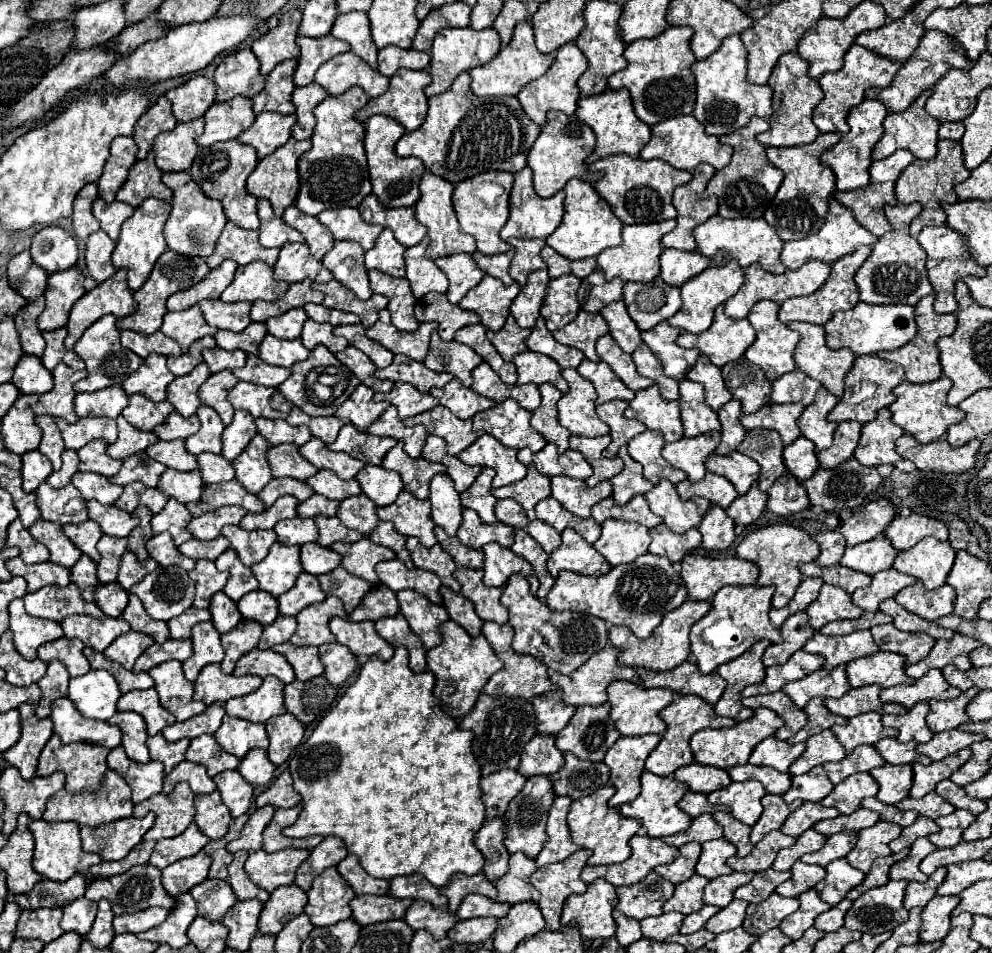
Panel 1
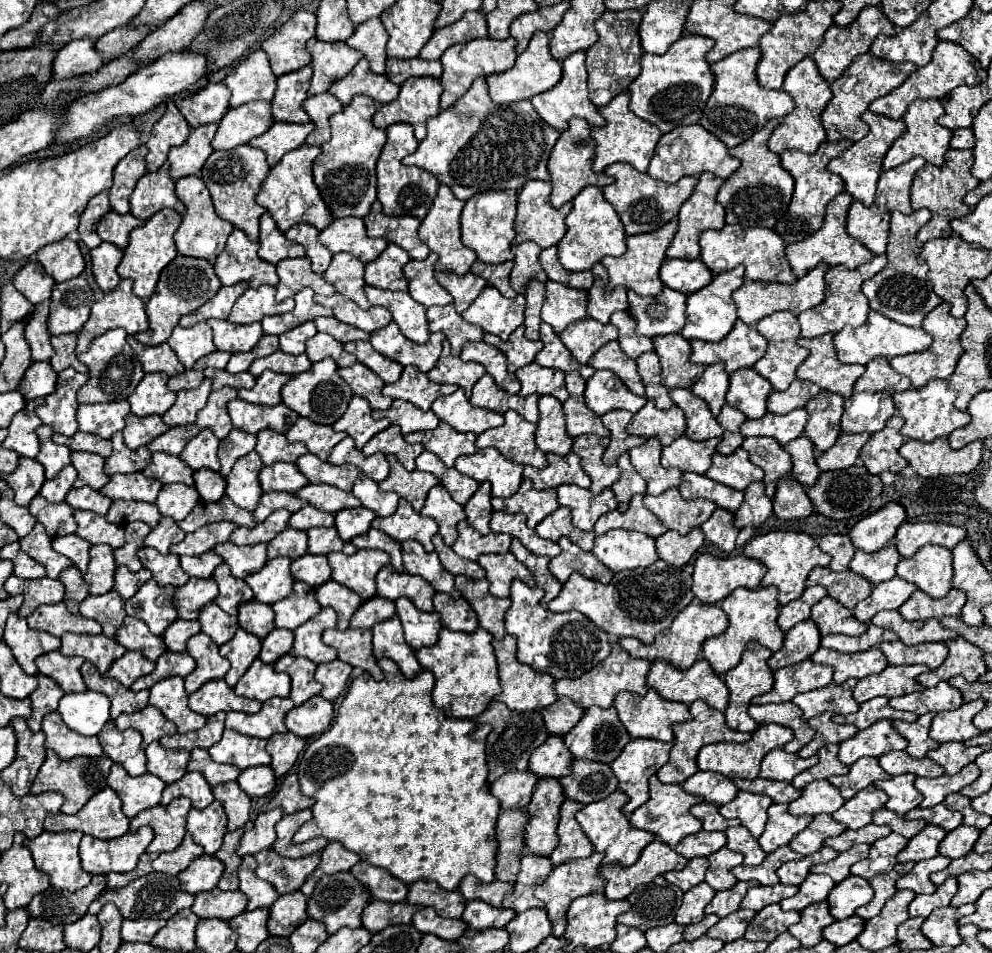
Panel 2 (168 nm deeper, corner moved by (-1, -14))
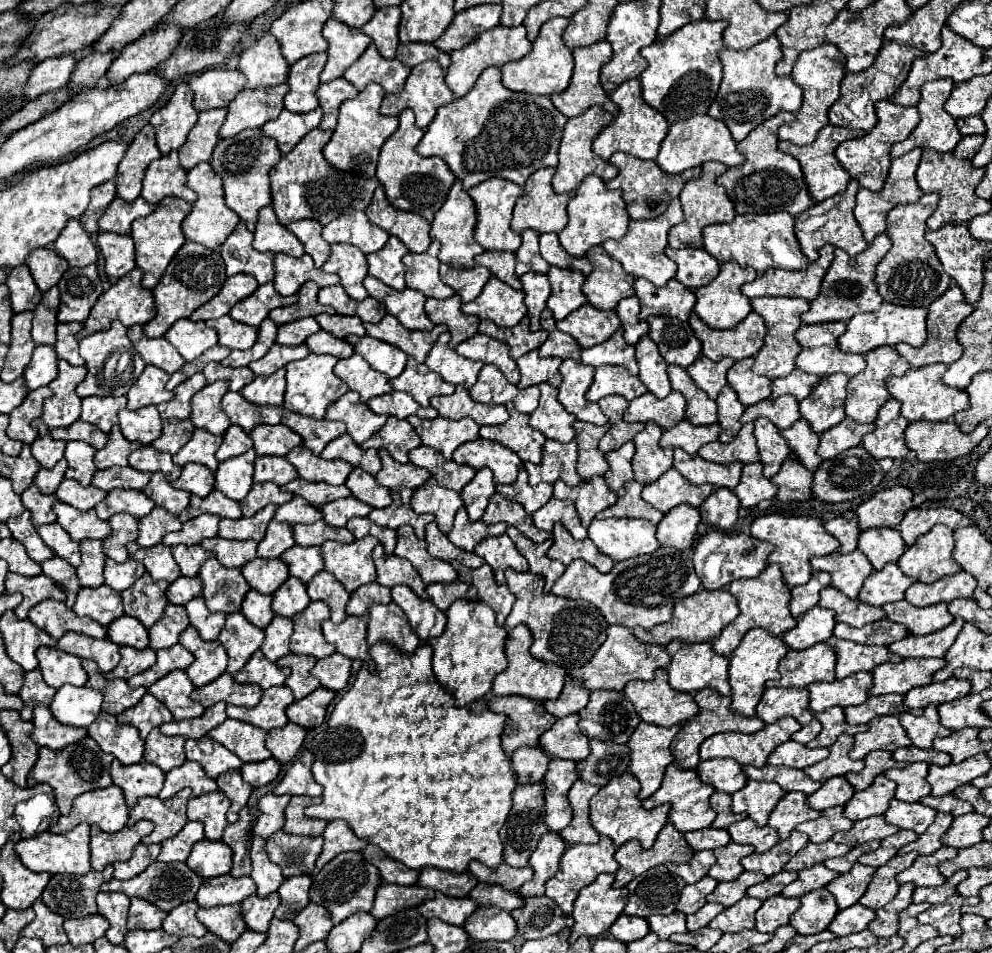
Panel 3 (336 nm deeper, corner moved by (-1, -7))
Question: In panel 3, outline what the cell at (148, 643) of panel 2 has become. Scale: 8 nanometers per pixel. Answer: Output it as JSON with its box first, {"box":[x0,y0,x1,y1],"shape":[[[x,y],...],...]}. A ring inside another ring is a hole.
{"box":[108,615,148,649],"shape":[[[122,615],[108,625],[108,637],[116,645],[128,645],[134,649],[148,647],[148,631],[142,623],[130,615]]]}

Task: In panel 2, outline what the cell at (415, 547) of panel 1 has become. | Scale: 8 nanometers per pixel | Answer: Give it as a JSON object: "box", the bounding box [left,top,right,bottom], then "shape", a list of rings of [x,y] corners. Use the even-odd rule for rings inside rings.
{"box":[402,540,462,598],"shape":[[[406,540],[402,544],[402,558],[404,558],[404,568],[410,574],[422,576],[426,582],[430,582],[436,592],[446,592],[452,598],[462,598],[462,594],[454,588],[454,576],[444,570],[444,566],[438,560],[436,552],[424,552],[420,542]]]}

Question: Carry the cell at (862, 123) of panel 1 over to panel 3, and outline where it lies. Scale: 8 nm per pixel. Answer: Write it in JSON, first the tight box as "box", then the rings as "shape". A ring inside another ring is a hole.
{"box":[836,101,920,191],"shape":[[[880,101],[876,105],[876,115],[878,115],[878,123],[876,127],[866,133],[864,137],[860,139],[850,139],[850,141],[844,141],[838,149],[836,149],[836,157],[838,161],[842,163],[842,167],[854,177],[858,179],[858,183],[870,191],[880,191],[886,177],[888,177],[888,169],[890,169],[890,147],[894,143],[900,143],[904,141],[912,131],[914,127],[920,123],[920,115],[918,115],[918,109],[912,105],[912,107],[902,107],[898,103],[892,103],[892,101]]]}

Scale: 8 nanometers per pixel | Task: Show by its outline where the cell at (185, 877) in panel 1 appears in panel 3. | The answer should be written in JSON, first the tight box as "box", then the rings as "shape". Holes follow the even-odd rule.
{"box":[186,839,232,879],"shape":[[[202,839],[192,847],[192,853],[186,863],[194,873],[204,875],[204,879],[218,877],[218,875],[230,873],[232,849],[224,841]]]}

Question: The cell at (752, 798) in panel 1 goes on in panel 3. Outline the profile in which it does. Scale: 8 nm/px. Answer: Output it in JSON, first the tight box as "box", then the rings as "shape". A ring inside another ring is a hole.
{"box":[732,781,786,825],"shape":[[[748,781],[744,789],[732,795],[732,811],[748,813],[748,817],[754,819],[758,825],[766,825],[770,813],[784,795],[786,791],[778,783]]]}

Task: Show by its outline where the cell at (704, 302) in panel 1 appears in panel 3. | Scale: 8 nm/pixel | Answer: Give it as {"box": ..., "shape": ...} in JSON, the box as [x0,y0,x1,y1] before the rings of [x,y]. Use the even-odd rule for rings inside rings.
{"box":[694,261,758,329],"shape":[[[734,261],[724,263],[724,265],[720,267],[718,277],[716,277],[712,283],[708,283],[708,285],[704,285],[704,287],[700,287],[700,289],[694,291],[694,295],[696,295],[694,313],[698,313],[698,317],[700,317],[706,325],[710,325],[710,327],[714,327],[714,329],[732,329],[736,323],[740,323],[742,319],[746,319],[746,315],[752,311],[750,299],[748,299],[746,295],[742,295],[740,287],[742,287],[744,283],[748,283],[748,281],[754,281],[756,277],[758,277],[758,275],[756,275],[754,269],[740,267],[740,265],[734,263]]]}

